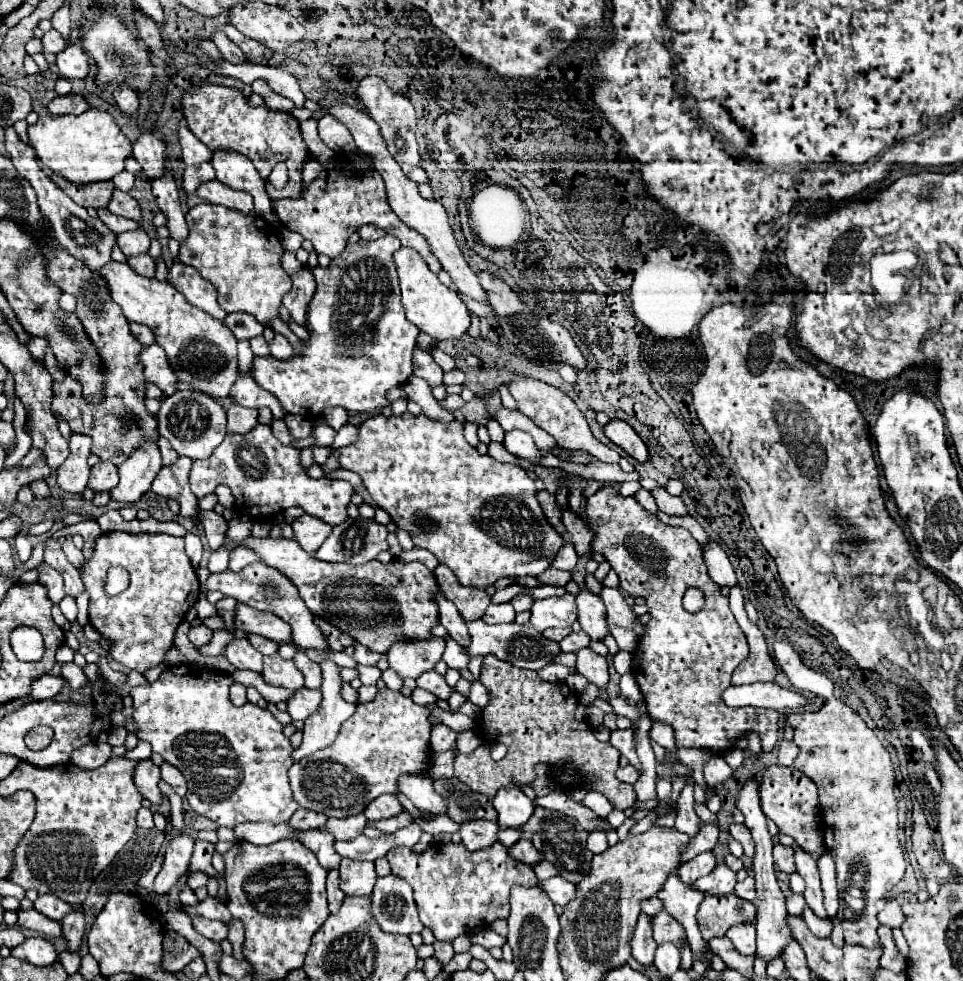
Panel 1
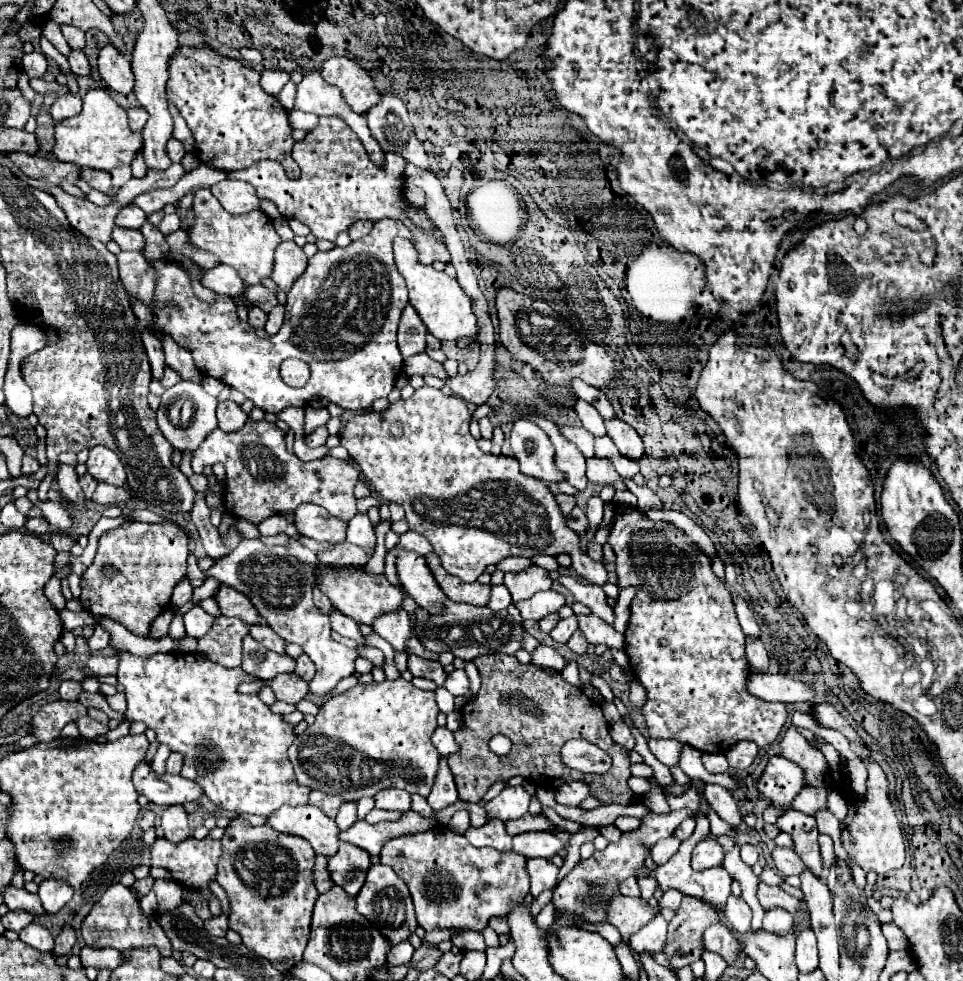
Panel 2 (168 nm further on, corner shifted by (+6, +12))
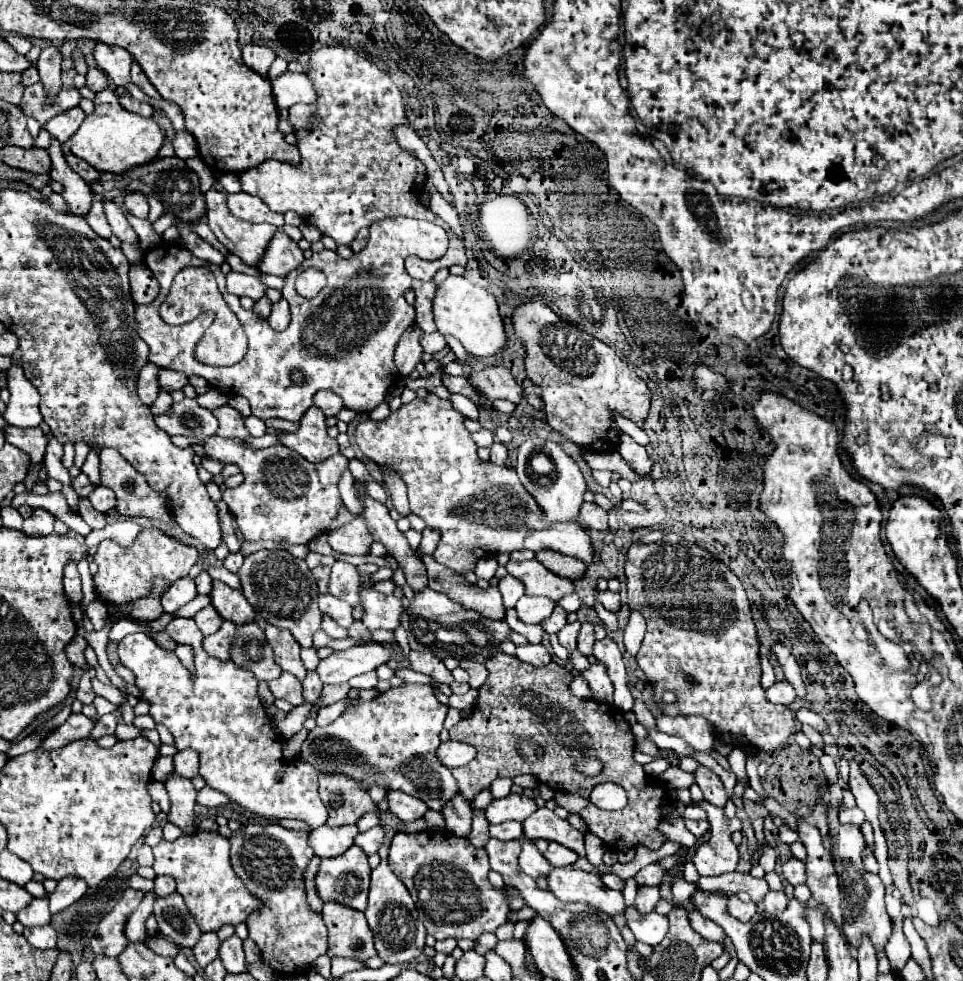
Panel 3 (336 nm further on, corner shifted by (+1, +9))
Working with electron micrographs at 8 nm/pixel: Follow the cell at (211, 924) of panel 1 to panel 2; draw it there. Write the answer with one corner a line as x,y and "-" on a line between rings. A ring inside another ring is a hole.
222,914
222,916
214,916
206,922
206,930
212,934
212,936
226,936
226,930
228,930
228,918

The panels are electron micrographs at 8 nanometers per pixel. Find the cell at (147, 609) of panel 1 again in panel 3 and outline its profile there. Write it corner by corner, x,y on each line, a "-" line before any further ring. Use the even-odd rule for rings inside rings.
157,527
143,529
135,537
131,547
123,547
113,539
105,539
99,543
97,553
93,555
93,561
99,565
97,573
93,575
95,593
99,595
97,599
101,599
105,605
115,605
115,607
131,605
153,591
155,577
163,577
169,583
187,577
189,569
197,563
197,557
199,553
193,545
187,545
171,535
165,535

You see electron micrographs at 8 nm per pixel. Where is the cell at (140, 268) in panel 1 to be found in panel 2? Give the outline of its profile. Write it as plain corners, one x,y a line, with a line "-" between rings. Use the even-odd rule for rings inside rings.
114,226
112,230
112,240
122,248
122,250
142,250
144,248
144,236
140,230
130,230
130,228
120,228

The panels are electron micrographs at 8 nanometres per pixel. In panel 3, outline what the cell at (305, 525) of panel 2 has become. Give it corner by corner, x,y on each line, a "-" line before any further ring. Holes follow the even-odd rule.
357,517
351,523
333,529
329,533
329,545
335,553
347,553
347,555
367,555
369,545
373,543
373,537
367,531
365,519

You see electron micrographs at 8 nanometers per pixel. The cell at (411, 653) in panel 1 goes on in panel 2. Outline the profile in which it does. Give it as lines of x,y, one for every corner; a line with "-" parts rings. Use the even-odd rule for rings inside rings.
386,612
384,616
378,616
372,624
372,630
382,636
384,640
388,640
394,650
404,650
406,640
412,636
410,630
410,618
408,614
402,612

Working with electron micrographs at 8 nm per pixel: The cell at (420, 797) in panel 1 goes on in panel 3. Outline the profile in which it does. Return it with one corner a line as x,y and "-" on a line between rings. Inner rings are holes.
509,821
509,823
501,823
501,825
489,825
489,835
509,841
509,839
521,839
521,823

